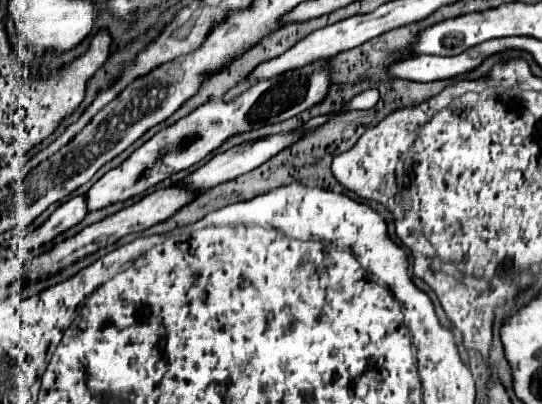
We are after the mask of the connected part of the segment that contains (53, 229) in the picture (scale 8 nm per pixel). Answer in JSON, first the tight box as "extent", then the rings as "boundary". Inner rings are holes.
{"extent":[27,197,85,251],"boundary":[[[71,197],[67,203],[57,207],[57,211],[51,213],[51,217],[31,231],[27,235],[27,251],[33,251],[49,241],[53,241],[57,235],[65,233],[67,229],[75,227],[85,217],[85,197]]]}

